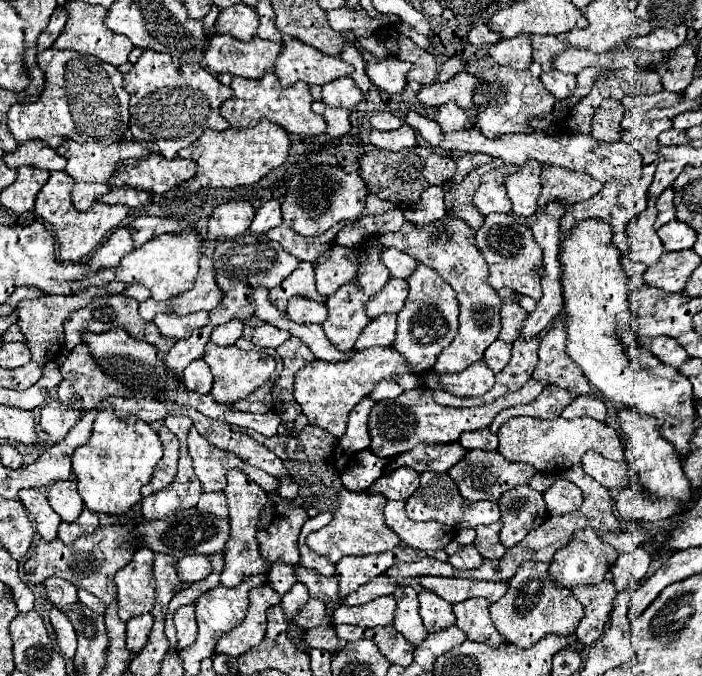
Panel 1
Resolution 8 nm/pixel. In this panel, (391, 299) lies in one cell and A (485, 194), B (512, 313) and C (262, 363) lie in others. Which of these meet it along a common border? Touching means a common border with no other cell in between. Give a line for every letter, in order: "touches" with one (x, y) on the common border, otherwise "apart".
A: apart
B: apart
C: apart

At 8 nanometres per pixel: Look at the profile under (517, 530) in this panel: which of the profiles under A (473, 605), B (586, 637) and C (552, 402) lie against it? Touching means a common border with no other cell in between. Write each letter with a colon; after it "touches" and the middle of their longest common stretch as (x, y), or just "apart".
A: apart
B: apart
C: apart

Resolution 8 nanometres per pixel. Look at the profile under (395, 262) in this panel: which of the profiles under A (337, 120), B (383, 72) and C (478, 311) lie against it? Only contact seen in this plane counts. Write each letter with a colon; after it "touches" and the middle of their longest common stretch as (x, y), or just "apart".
A: apart
B: apart
C: touches (402, 252)

